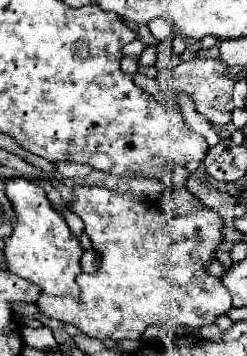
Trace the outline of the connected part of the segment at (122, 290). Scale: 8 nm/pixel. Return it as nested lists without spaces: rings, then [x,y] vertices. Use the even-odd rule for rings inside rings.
[[[72,186],[72,204],[68,206],[76,216],[82,218],[86,234],[92,240],[92,248],[100,258],[100,268],[94,274],[80,274],[76,278],[80,286],[80,298],[74,296],[50,296],[40,294],[36,306],[48,318],[56,318],[64,324],[80,328],[86,336],[98,340],[140,340],[148,326],[158,326],[168,332],[186,334],[188,330],[214,324],[218,316],[226,314],[230,304],[230,292],[220,278],[210,276],[208,262],[216,258],[216,250],[222,244],[222,216],[208,208],[200,206],[190,214],[166,212],[160,202],[142,200],[132,192],[118,194],[102,186]]]

